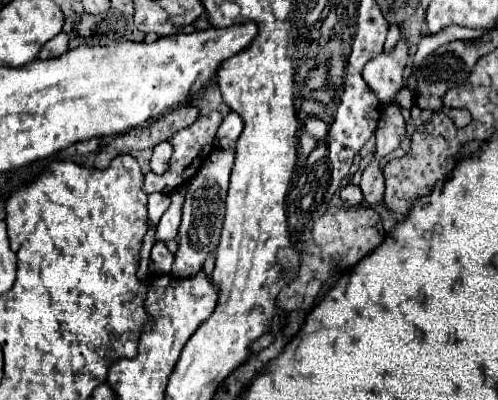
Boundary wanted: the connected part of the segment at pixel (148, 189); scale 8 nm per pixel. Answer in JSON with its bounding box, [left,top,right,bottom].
[143,112,223,194]

